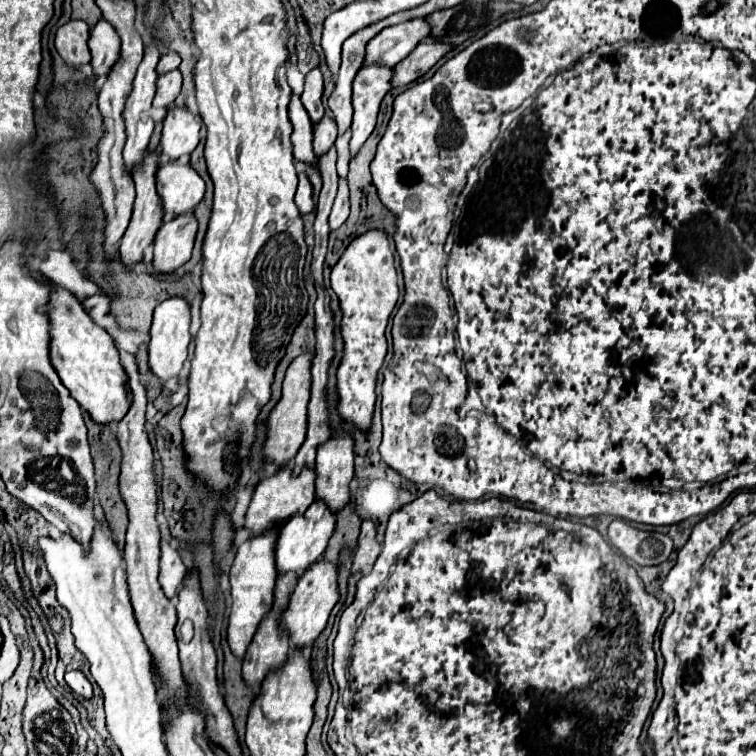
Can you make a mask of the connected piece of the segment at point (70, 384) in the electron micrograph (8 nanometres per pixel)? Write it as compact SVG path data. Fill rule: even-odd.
M55 284L51 294L51 310L51 364L57 370L63 386L79 402L79 406L89 412L93 422L119 422L129 410L131 392L111 336L91 320L71 292Z

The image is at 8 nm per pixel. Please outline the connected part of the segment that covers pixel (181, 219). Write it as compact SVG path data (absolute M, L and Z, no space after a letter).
M193 212L175 216L163 222L155 236L155 272L173 272L191 258L193 242L197 234L197 220Z

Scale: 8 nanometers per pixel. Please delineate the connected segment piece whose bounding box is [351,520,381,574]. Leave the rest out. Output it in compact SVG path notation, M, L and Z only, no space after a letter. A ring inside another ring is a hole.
M365 520L361 524L361 536L359 536L357 552L355 552L355 558L353 558L353 568L351 568L353 574L363 572L365 568L369 570L375 564L375 560L377 560L377 556L381 552L381 546L375 540L375 534L377 534L375 524L371 520Z

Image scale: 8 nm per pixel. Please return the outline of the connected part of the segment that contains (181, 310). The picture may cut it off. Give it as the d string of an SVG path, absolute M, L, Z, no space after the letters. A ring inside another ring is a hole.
M169 298L155 308L151 324L151 340L149 340L149 366L153 374L159 376L163 382L169 378L177 378L179 370L183 368L189 356L189 342L191 342L189 326L191 326L191 312L189 312L189 302L185 298Z

